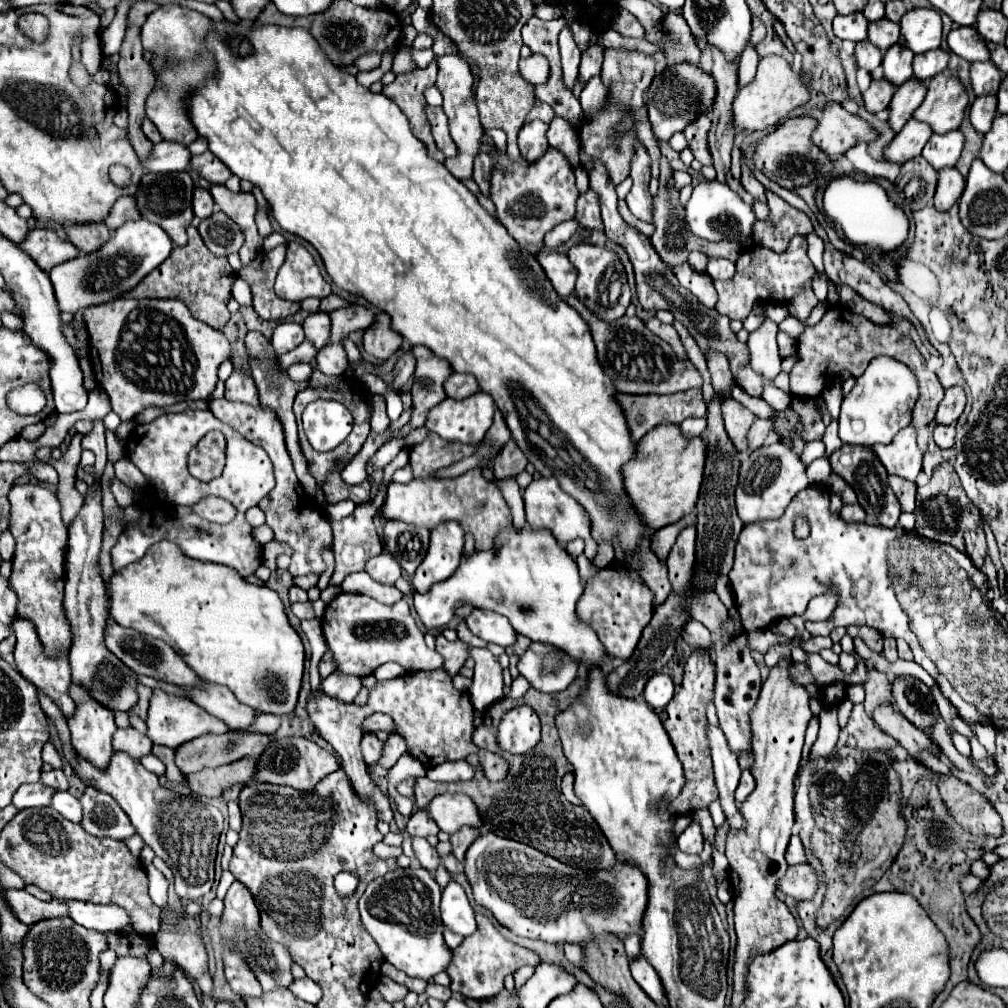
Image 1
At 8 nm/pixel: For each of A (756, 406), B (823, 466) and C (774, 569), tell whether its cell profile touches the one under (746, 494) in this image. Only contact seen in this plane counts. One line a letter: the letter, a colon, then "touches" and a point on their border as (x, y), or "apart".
A: apart
B: touches (806, 475)
C: touches (783, 512)

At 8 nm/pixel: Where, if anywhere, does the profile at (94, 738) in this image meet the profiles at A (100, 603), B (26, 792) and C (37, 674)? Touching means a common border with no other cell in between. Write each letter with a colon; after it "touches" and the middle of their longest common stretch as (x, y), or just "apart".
A: touches (93, 698)
B: apart
C: touches (72, 700)

